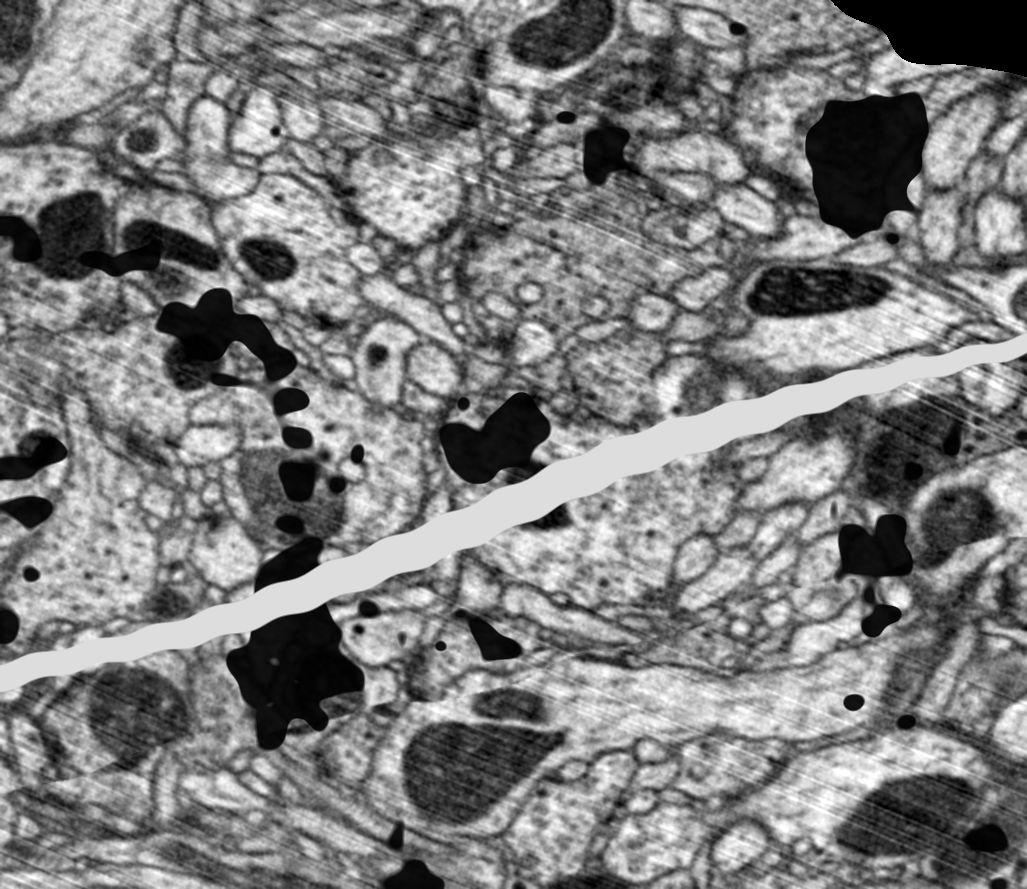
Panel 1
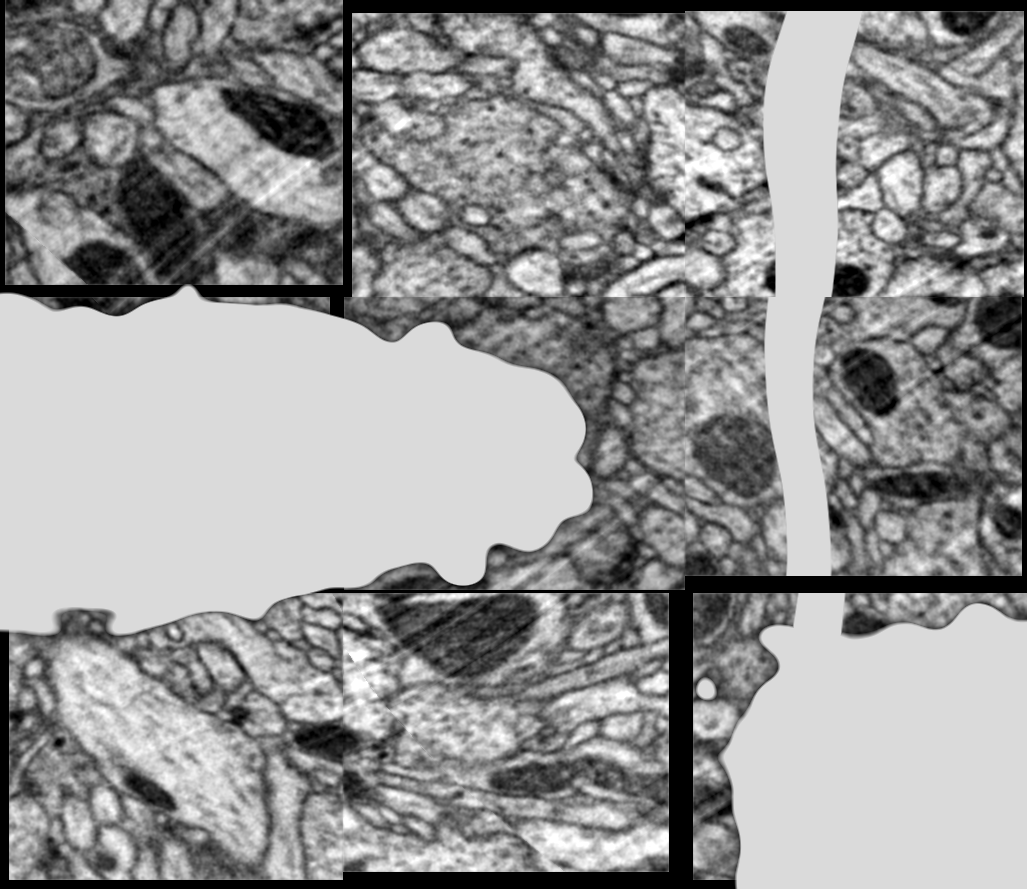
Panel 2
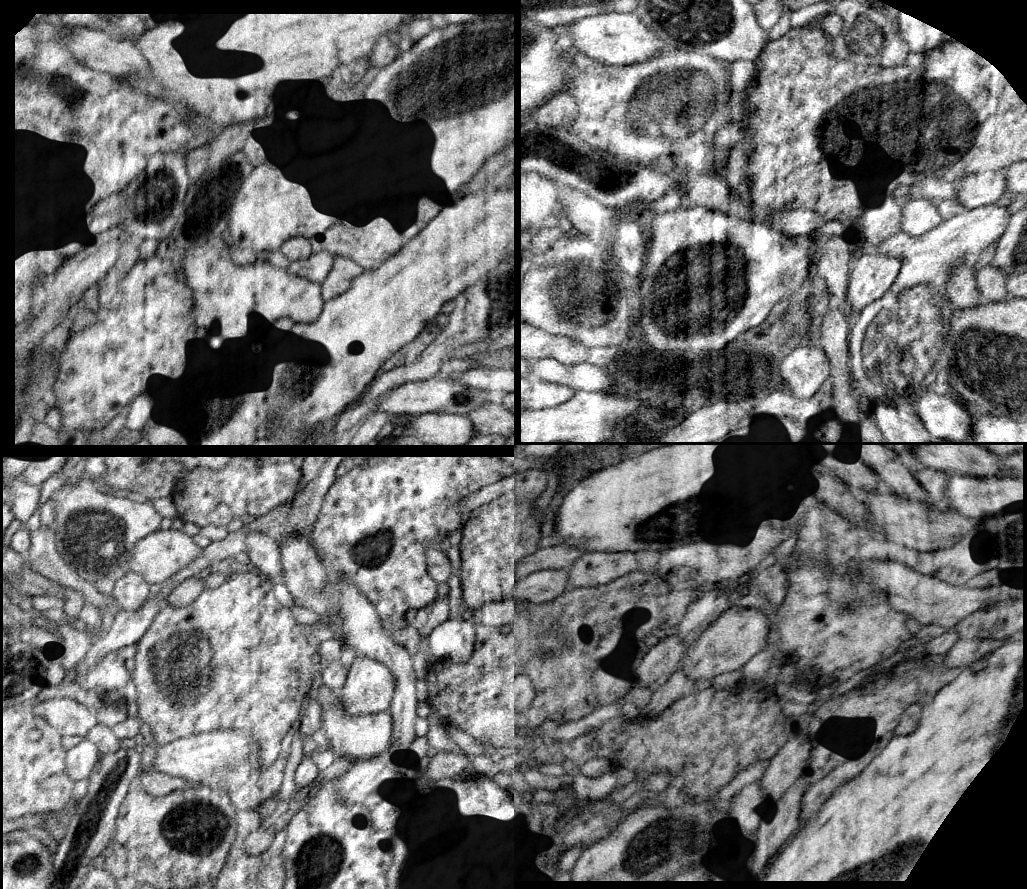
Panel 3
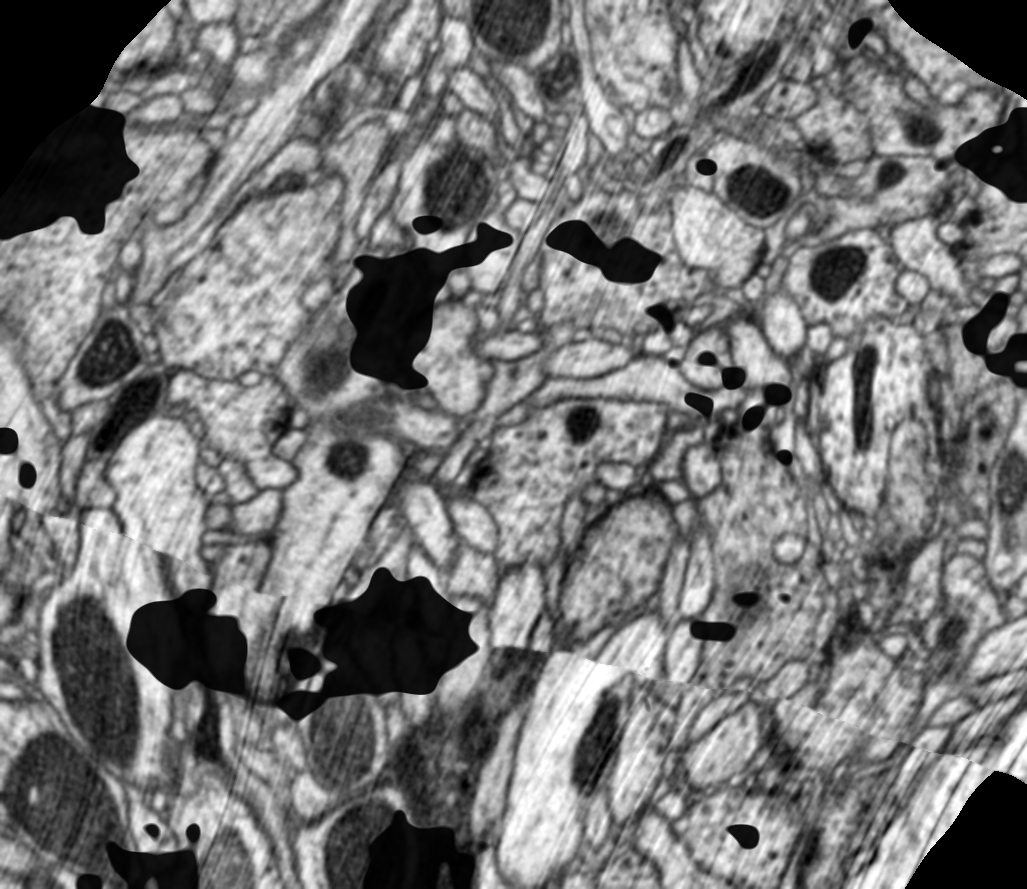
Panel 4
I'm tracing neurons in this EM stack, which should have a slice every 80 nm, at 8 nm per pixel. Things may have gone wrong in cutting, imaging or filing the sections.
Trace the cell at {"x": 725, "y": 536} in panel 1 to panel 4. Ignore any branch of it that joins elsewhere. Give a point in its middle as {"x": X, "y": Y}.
{"x": 475, "y": 572}

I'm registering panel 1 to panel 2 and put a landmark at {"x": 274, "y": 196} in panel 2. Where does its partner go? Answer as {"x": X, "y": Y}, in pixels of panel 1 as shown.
{"x": 787, "y": 361}

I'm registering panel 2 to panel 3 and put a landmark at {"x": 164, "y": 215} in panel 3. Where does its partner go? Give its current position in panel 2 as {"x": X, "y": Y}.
{"x": 353, "y": 770}

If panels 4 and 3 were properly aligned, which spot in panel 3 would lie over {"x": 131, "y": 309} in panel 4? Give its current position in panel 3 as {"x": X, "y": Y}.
{"x": 113, "y": 232}

